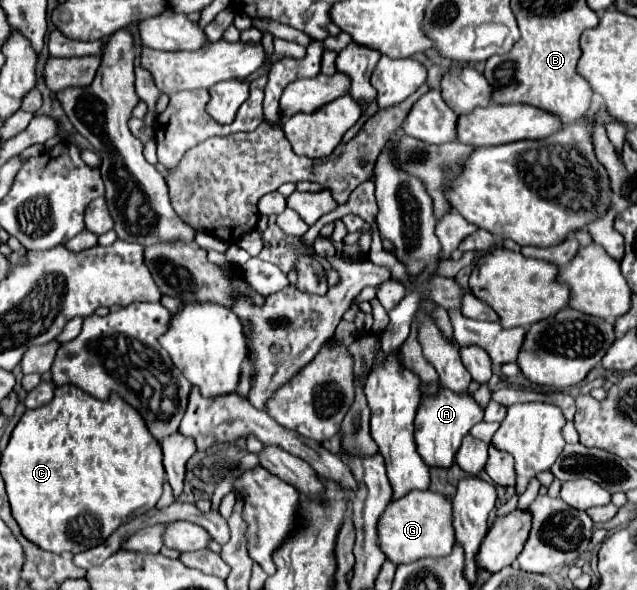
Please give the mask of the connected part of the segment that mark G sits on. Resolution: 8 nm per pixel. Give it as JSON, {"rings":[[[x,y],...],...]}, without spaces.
{"rings":[[[412,490],[392,500],[378,520],[378,546],[394,564],[414,562],[424,556],[446,556],[454,546],[452,504],[446,496],[430,490]]]}

